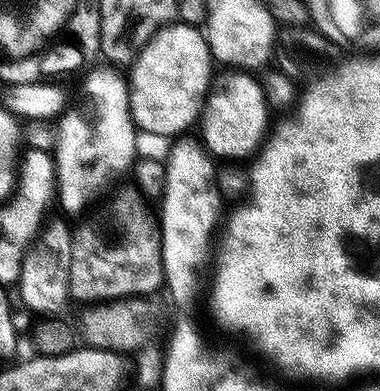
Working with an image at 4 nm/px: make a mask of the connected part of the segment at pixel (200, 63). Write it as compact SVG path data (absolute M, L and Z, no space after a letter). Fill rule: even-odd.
M181 22L167 24L152 36L150 42L141 50L130 65L127 73L128 108L132 111L132 121L141 133L149 132L152 136L172 136L180 138L185 135L188 127L199 121L204 101L208 99L210 85L213 83L212 68L214 61L208 50L205 33L199 27L192 27Z

